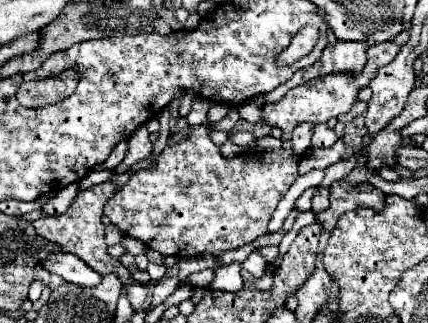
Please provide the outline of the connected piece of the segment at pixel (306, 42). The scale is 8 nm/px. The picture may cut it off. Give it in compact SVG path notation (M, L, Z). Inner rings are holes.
M304 26L304 28L292 38L290 46L284 48L284 50L278 54L276 64L278 64L278 66L290 66L290 64L296 62L298 58L306 56L306 54L314 48L316 40L318 40L318 28L314 28L314 26Z

